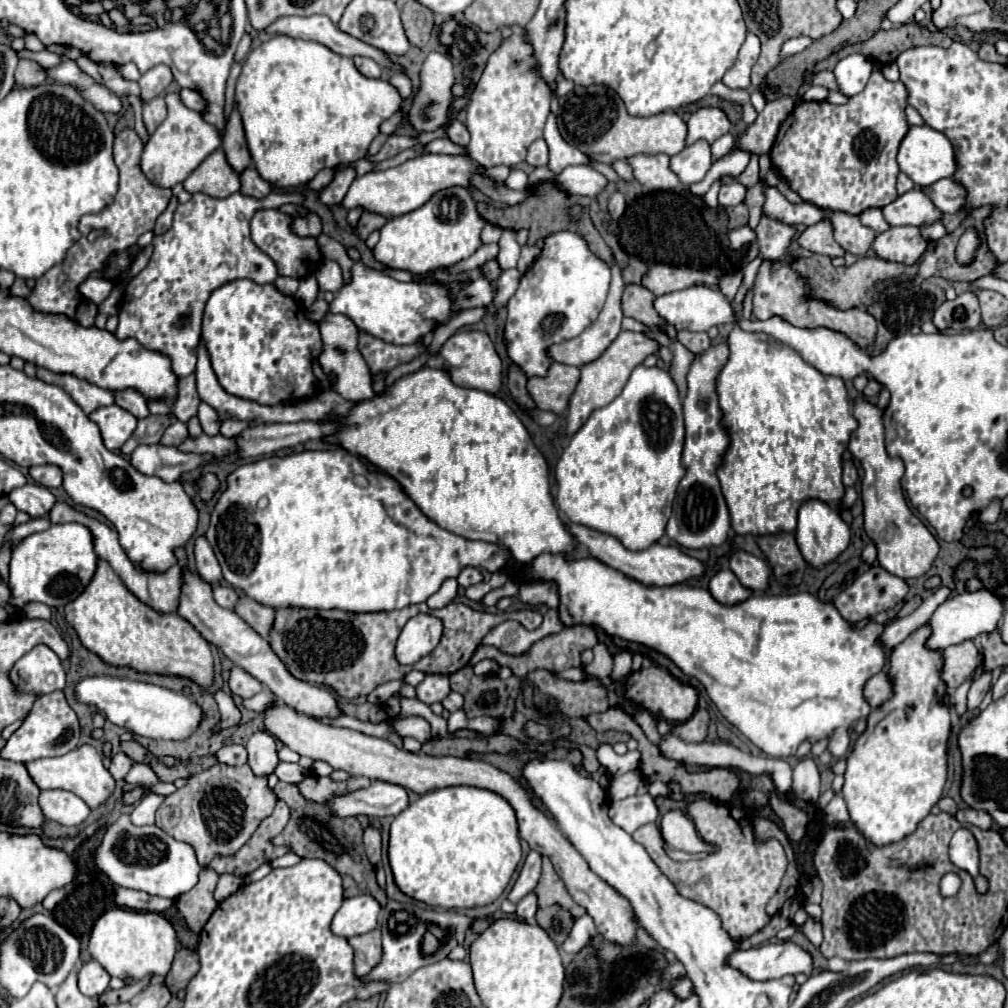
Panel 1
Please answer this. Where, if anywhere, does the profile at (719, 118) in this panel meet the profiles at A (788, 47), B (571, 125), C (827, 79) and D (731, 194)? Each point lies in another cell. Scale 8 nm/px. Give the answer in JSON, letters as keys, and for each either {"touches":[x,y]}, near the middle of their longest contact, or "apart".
{"A":"apart","B":{"touches":[687,133]},"C":"apart","D":"apart"}

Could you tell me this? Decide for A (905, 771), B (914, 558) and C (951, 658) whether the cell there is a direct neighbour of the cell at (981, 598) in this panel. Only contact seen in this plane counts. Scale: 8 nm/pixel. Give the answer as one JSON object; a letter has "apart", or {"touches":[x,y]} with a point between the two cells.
{"A":{"touches":[930,637]},"B":"apart","C":{"touches":[958,643]}}

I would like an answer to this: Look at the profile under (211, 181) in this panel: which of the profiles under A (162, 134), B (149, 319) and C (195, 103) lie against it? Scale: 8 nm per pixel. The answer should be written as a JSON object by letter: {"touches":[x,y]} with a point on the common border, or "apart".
{"A":{"touches":[200,163]},"B":{"touches":[215,196]},"C":"apart"}

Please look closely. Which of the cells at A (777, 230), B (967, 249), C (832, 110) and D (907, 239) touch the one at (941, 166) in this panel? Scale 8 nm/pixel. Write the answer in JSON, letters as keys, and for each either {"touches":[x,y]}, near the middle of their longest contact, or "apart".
{"A":"apart","B":"apart","C":{"touches":[903,136]},"D":"apart"}

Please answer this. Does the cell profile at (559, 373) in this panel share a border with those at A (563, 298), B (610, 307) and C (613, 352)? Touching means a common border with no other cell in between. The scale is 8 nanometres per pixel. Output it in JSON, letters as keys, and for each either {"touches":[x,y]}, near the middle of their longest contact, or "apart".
{"A":{"touches":[545,374]},"B":{"touches":[567,364]},"C":{"touches":[573,392]}}

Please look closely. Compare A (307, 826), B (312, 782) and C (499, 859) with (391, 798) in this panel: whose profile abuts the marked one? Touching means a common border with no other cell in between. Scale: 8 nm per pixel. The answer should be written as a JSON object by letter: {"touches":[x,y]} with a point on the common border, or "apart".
{"A":{"touches":[336,815]},"B":{"touches":[348,792]},"C":{"touches":[402,809]}}

